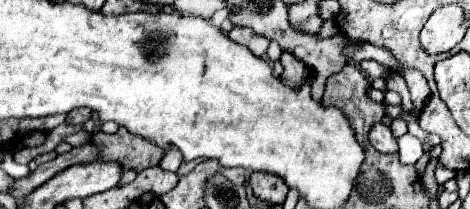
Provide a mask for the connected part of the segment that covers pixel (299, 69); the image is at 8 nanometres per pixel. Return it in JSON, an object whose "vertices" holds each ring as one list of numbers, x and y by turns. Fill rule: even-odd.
{"vertices":[[283,52,281,54,281,60,283,64,283,82,291,88,299,88,299,84,303,84,307,78,313,76,313,70,307,68,305,64,301,64,297,58,293,58,289,52]]}

